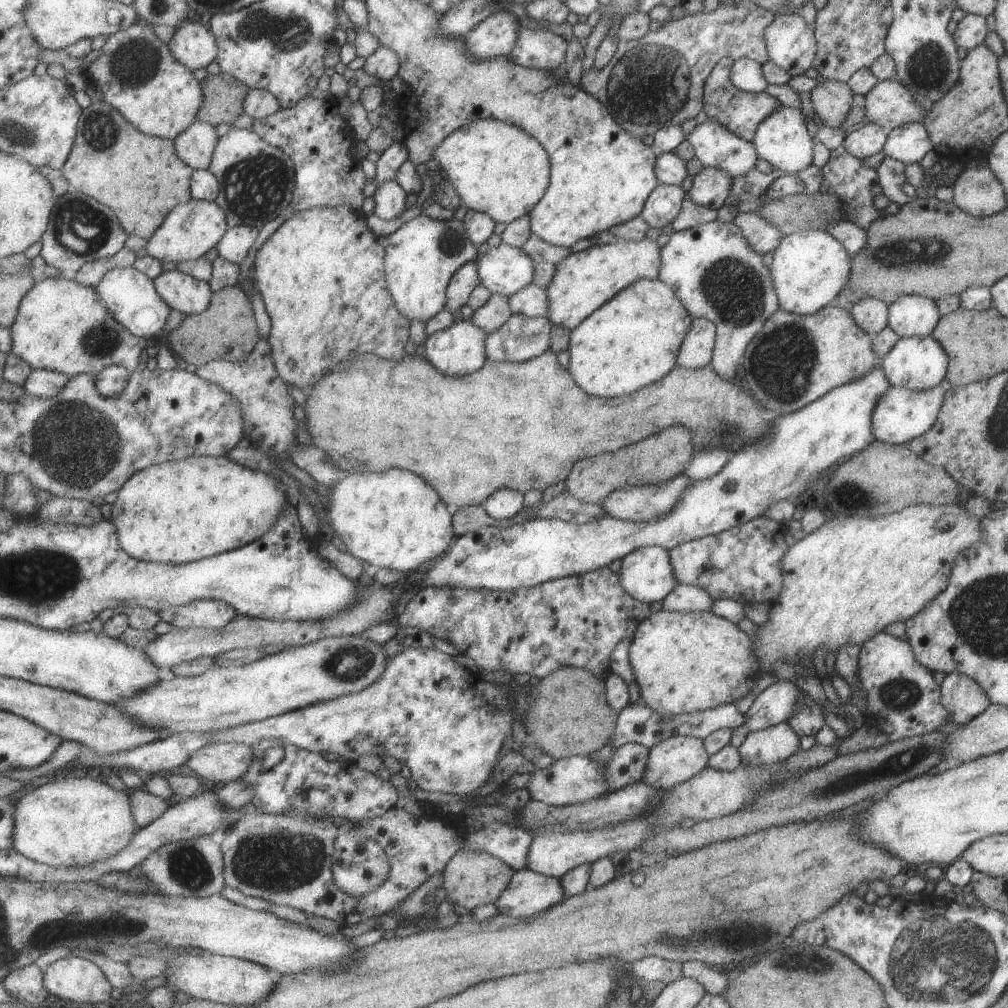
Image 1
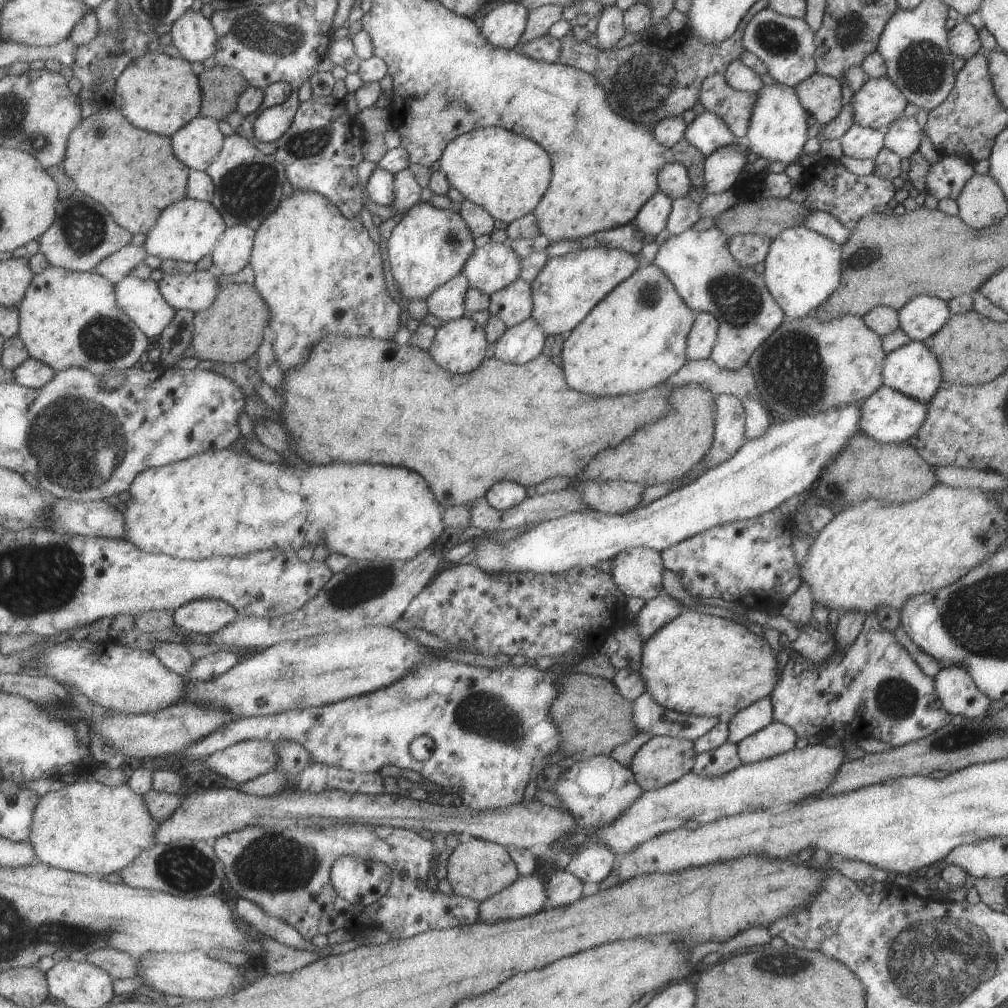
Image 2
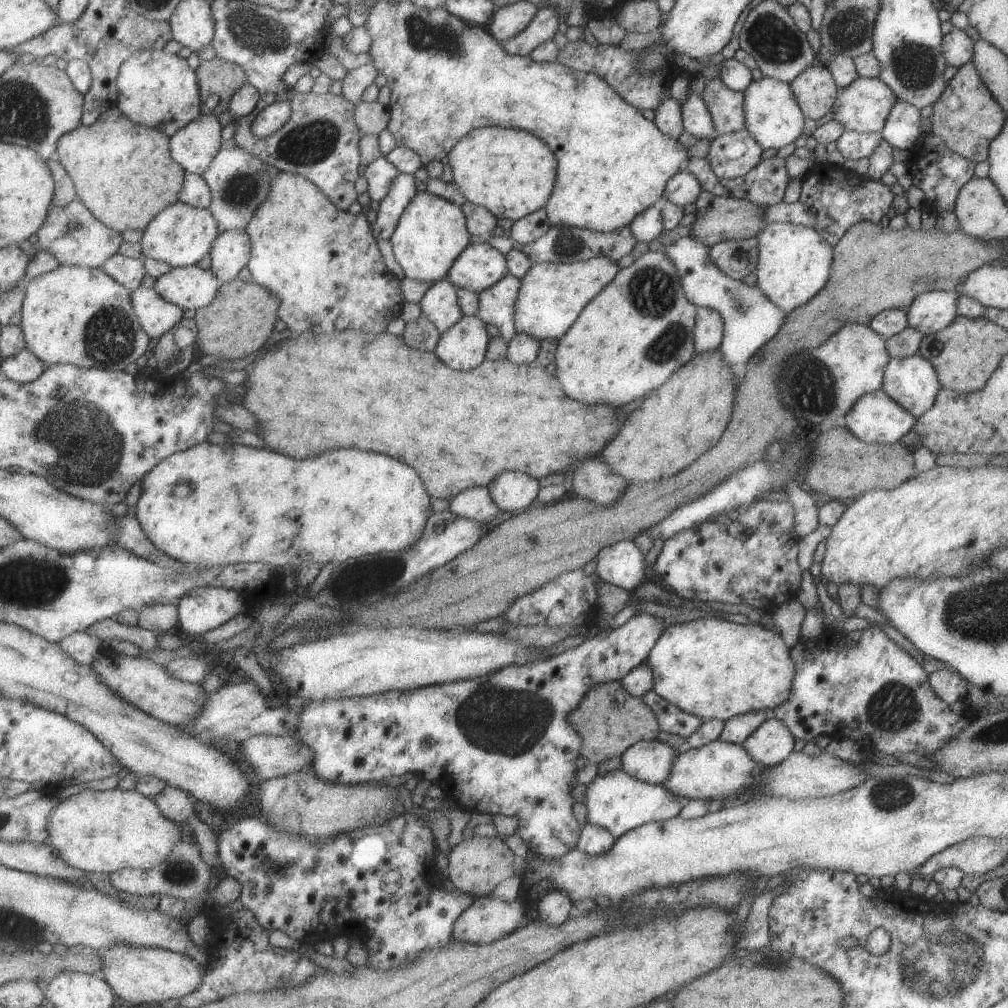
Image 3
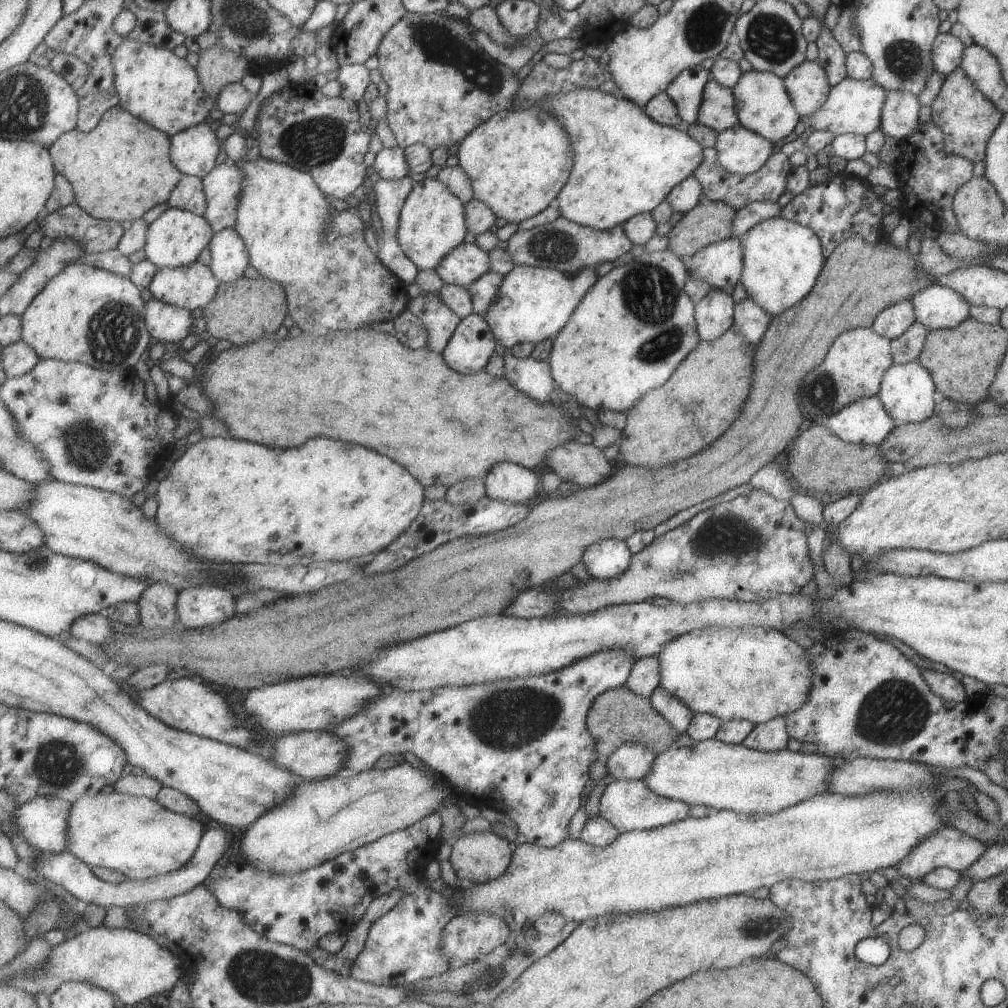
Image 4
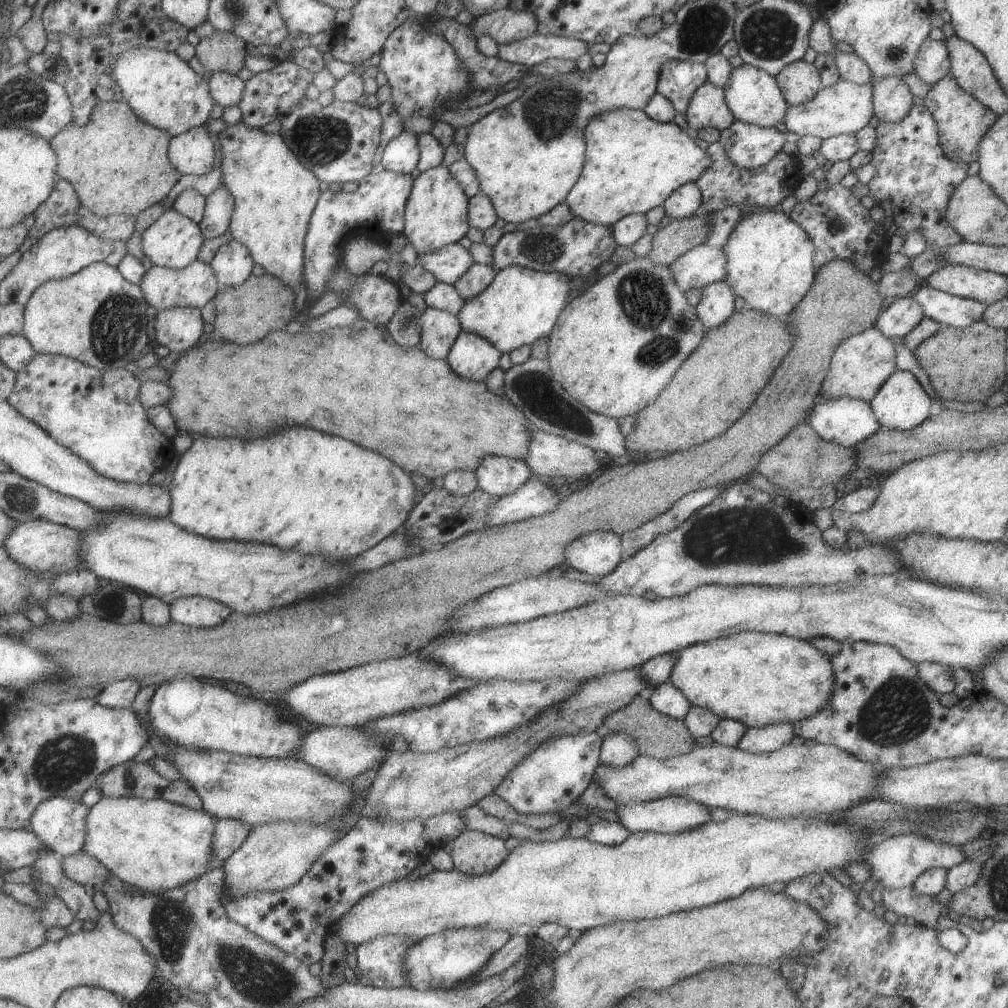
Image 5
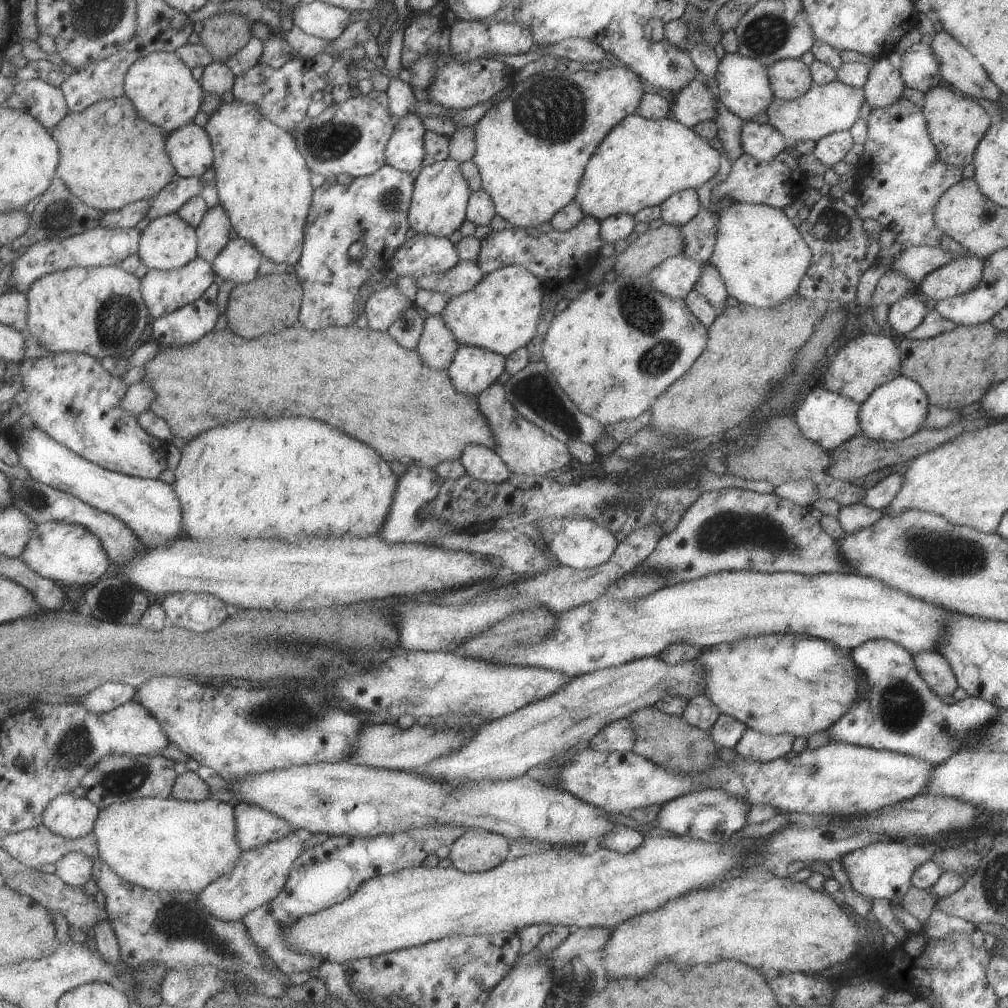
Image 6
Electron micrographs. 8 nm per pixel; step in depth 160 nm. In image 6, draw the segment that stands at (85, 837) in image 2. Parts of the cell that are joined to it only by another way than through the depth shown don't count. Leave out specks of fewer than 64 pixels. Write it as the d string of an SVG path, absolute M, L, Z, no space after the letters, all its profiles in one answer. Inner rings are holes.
M143 797L111 805L100 810L94 832L100 858L127 882L156 891L183 891L198 894L224 874L232 871L245 850L238 841L236 805L213 798L204 801L182 801L169 798Z

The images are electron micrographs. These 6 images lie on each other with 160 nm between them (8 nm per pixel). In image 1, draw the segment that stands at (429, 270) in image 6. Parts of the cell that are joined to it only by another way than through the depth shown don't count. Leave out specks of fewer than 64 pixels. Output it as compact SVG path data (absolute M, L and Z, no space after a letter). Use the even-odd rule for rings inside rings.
M501 241L475 258L480 285L491 294L508 297L532 282L534 262L520 249Z

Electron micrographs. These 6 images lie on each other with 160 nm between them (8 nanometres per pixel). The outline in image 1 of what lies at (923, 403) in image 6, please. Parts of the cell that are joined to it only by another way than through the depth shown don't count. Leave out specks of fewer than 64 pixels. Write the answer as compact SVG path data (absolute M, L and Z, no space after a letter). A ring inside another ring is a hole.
M931 335L899 337L879 361L880 369L891 387L903 387L910 391L922 391L943 383L948 365L945 351L934 338L931 338Z

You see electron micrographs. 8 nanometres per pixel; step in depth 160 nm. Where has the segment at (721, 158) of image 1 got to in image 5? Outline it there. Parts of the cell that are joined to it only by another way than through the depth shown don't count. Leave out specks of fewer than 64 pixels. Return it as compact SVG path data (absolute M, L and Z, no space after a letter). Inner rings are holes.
M673 60L659 68L656 92L661 94L679 114L685 114L697 87L707 81L703 63Z

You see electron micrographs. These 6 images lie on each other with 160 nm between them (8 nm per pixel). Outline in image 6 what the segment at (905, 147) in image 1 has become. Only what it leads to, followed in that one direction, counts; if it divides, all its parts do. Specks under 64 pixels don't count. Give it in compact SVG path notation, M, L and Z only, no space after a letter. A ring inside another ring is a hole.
M883 55L869 65L862 91L871 109L886 109L900 99L903 88L900 72Z

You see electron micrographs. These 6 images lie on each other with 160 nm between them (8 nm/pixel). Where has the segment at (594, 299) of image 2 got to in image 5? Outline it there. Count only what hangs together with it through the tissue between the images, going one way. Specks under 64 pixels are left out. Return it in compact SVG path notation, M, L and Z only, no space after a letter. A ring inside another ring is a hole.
M510 265L496 272L493 281L481 294L465 300L461 310L457 312L460 328L465 332L473 332L487 339L499 353L508 354L519 346L531 345L541 336L549 336L559 312L565 306L569 297L569 280L557 272L543 273L530 270L521 266Z

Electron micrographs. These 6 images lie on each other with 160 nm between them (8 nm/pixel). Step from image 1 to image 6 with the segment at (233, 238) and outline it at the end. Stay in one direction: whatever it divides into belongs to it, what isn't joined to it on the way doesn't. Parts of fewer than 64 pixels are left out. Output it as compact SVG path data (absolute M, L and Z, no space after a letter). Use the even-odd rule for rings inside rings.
M238 236L221 251L213 266L224 280L250 283L259 276L259 266L264 260L264 254L251 241Z

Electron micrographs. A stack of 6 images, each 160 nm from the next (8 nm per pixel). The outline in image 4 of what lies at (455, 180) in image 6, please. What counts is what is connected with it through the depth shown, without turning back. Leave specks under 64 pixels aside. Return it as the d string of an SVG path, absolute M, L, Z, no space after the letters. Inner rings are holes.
M425 177L413 188L400 219L401 250L418 270L436 269L448 254L461 245L465 236L464 204L437 178Z

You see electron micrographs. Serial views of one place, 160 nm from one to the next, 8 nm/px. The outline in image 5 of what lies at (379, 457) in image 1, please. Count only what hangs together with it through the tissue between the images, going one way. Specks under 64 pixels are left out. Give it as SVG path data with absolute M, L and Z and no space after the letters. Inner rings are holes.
M356 323L349 328L331 328L309 334L303 332L299 336L281 330L249 346L233 342L223 342L221 346L208 340L200 348L185 352L171 367L169 374L166 384L173 388L175 394L166 406L181 433L188 433L194 438L259 438L267 432L301 424L377 450L387 458L393 458L399 466L405 466L405 470L419 472L436 483L455 470L473 473L481 460L488 456L521 460L527 454L531 436L529 418L505 396L493 396L483 381L469 382L461 378L451 370L446 360L433 359L418 347L399 346L387 325L367 323L360 326Z

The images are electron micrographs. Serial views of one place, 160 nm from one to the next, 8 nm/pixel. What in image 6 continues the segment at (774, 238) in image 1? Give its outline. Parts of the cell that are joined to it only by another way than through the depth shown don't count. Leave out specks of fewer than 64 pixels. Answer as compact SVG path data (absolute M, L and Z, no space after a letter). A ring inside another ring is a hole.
M675 255L662 260L646 275L649 286L672 299L683 299L698 281L705 263Z

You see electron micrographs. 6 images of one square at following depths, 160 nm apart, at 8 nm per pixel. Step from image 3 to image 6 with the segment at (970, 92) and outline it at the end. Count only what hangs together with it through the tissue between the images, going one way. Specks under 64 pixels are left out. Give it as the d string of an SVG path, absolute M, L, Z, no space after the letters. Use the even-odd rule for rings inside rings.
M937 85L924 94L922 115L926 122L929 140L937 151L937 158L948 165L963 169L972 163L974 150L993 118L976 102Z

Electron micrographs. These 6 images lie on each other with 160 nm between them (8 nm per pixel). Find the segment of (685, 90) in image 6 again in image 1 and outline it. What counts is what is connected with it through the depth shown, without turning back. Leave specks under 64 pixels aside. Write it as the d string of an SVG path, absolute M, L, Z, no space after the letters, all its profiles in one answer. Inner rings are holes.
M720 58L711 69L709 76L704 80L702 90L702 109L706 113L707 118L722 124L729 132L737 135L743 140L753 140L756 126L763 120L772 110L779 105L777 99L771 97L764 91L756 93L748 93L731 84L729 73L733 60L730 58Z

